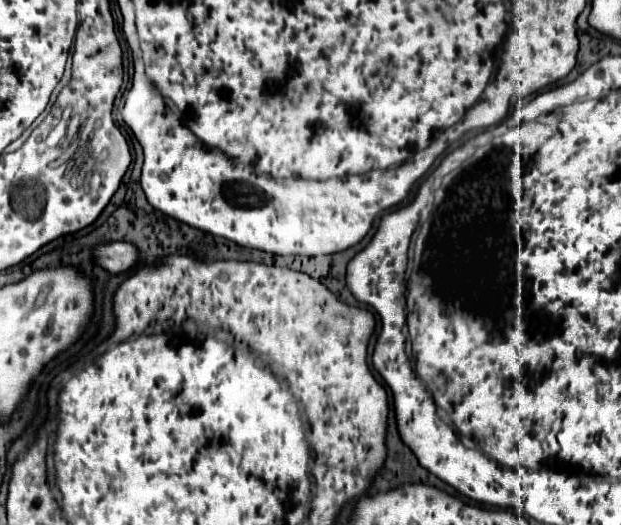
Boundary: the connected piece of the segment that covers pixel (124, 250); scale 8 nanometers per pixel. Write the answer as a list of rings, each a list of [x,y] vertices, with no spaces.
[[[109,243],[95,249],[95,261],[109,273],[125,273],[139,261],[139,249],[131,243]]]

